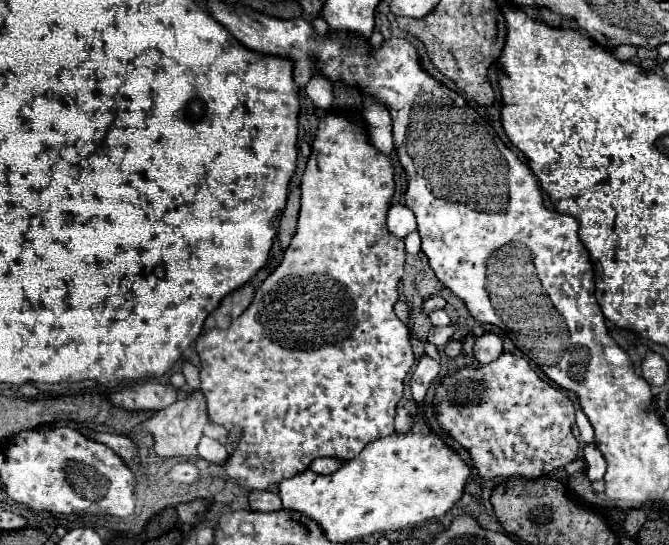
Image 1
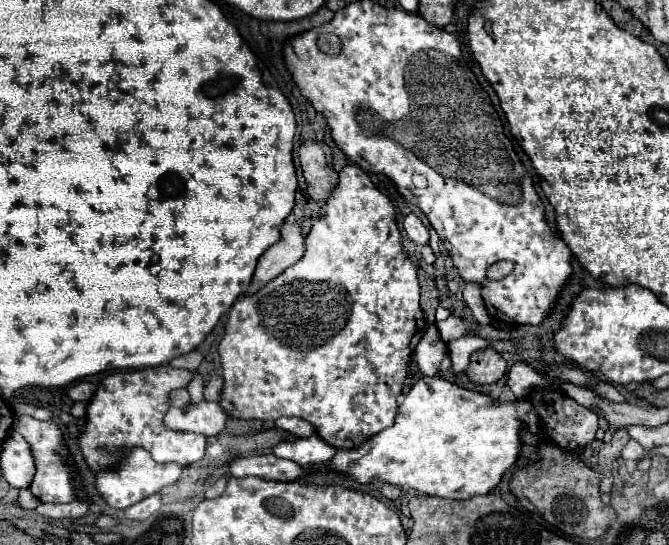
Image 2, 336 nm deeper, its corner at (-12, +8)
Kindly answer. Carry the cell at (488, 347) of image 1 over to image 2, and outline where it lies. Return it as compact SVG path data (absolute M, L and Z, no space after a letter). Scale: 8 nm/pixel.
M490 346L476 350L476 354L472 354L470 366L466 370L470 380L476 384L492 384L492 382L500 380L504 376L504 372L506 372L506 360Z

